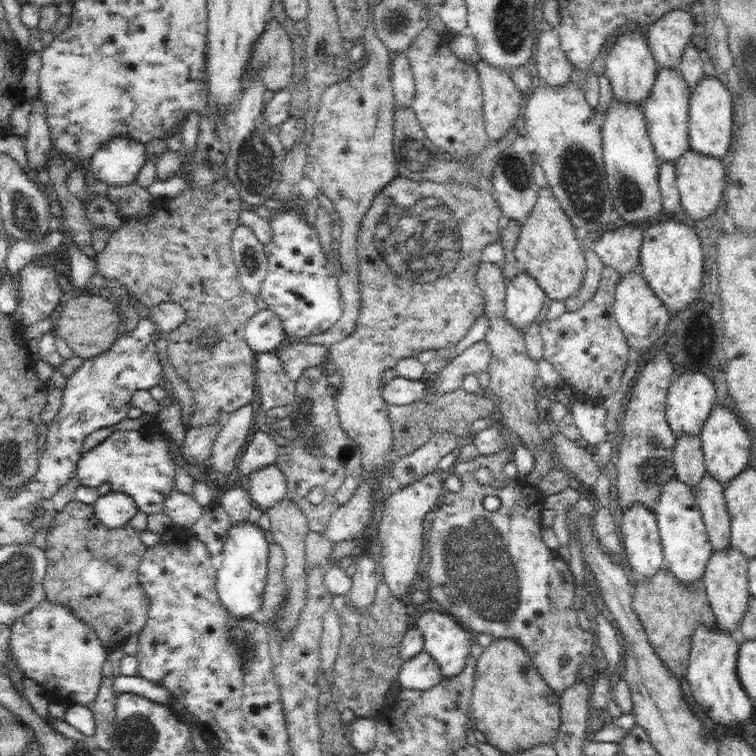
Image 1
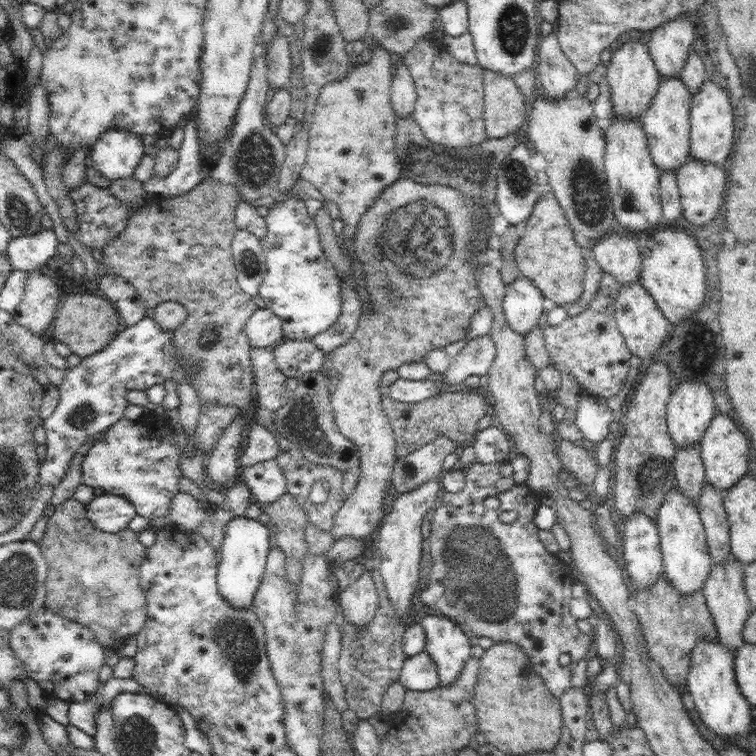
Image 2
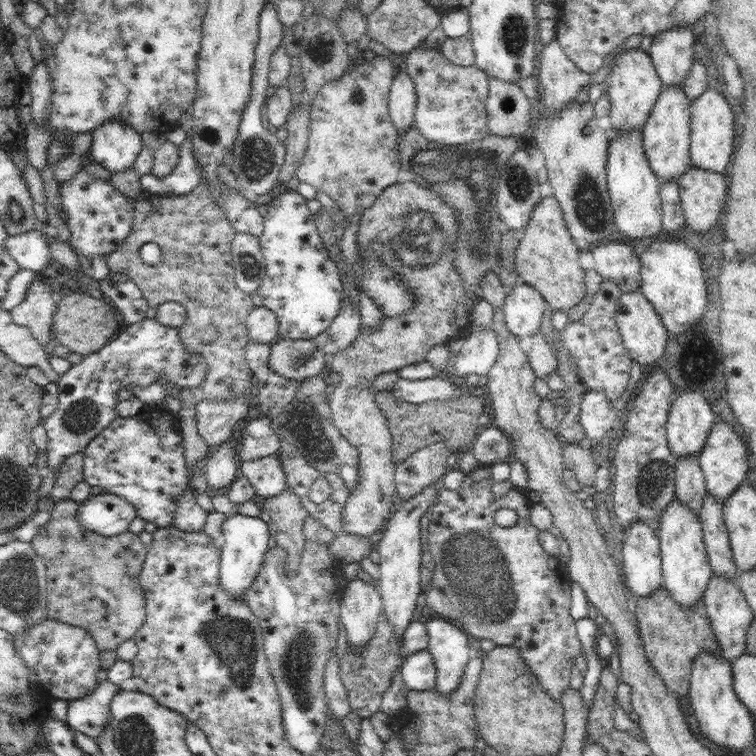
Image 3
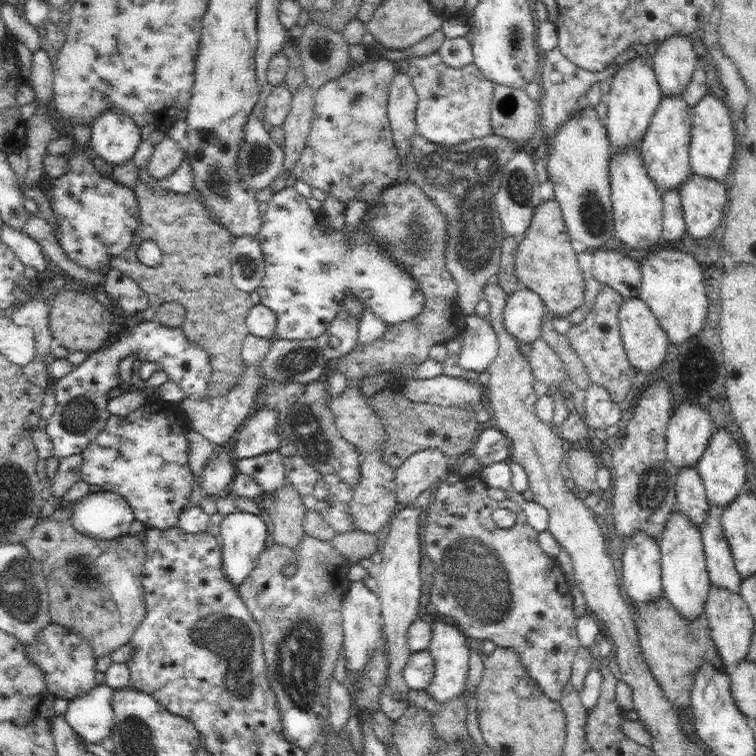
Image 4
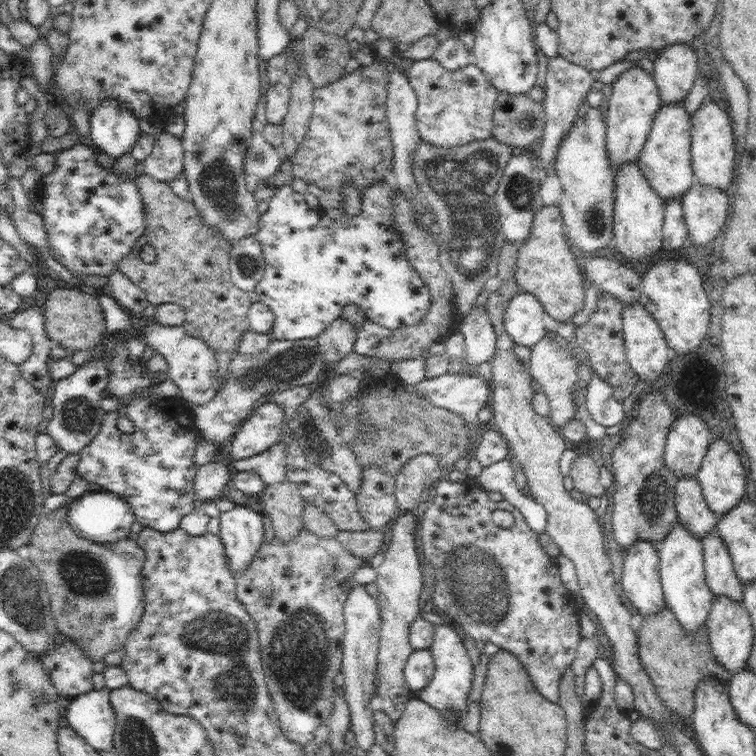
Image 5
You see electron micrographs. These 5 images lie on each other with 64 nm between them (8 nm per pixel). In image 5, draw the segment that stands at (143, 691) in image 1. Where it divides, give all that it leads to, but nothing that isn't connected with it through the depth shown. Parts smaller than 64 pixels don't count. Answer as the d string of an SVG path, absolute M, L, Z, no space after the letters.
M93 690L69 700L65 708L65 724L73 728L95 750L113 746L115 710L111 708L111 690Z

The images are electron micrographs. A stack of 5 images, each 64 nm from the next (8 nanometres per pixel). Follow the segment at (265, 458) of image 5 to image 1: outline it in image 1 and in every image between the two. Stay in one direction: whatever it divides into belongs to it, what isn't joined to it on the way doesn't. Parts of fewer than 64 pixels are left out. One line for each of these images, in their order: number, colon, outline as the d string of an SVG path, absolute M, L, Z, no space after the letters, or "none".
1: M269 464L269 468L259 468L249 476L247 492L253 502L253 508L259 508L265 512L277 506L285 498L287 482L281 470L275 464Z
2: M267 460L265 464L253 464L249 468L243 468L239 480L249 486L249 492L253 494L253 502L261 502L265 506L273 504L287 492L285 476L275 460Z
3: M277 454L239 464L239 476L247 478L247 482L255 488L255 494L265 500L277 498L287 488L287 478Z
4: M279 450L269 452L265 456L253 456L253 458L239 460L235 462L235 470L239 474L247 474L249 478L253 478L261 486L263 494L275 494L279 488L283 488L283 484L287 484Z

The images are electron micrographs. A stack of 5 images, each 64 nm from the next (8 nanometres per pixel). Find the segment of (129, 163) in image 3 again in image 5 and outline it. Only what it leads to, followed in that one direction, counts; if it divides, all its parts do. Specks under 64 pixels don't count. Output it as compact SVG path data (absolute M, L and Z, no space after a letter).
M115 100L101 104L101 108L91 114L87 142L97 154L105 154L117 162L121 156L131 154L139 136L139 122L115 104Z

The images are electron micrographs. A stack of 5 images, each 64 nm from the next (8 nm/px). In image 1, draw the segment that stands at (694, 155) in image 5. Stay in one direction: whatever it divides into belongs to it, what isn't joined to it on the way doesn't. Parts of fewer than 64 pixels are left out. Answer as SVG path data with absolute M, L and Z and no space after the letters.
M701 74L699 82L689 90L689 118L687 118L687 130L689 130L689 148L723 158L725 152L729 152L729 138L731 138L731 122L733 122L733 108L731 108L731 98L727 88L723 86L725 82L721 76L705 76Z

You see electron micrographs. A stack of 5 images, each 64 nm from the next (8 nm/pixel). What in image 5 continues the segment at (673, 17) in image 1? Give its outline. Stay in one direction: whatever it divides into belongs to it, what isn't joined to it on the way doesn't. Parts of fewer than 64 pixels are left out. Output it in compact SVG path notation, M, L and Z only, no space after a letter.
M673 42L659 50L653 62L653 78L661 104L677 104L691 90L695 76L701 70L693 48L693 44Z

